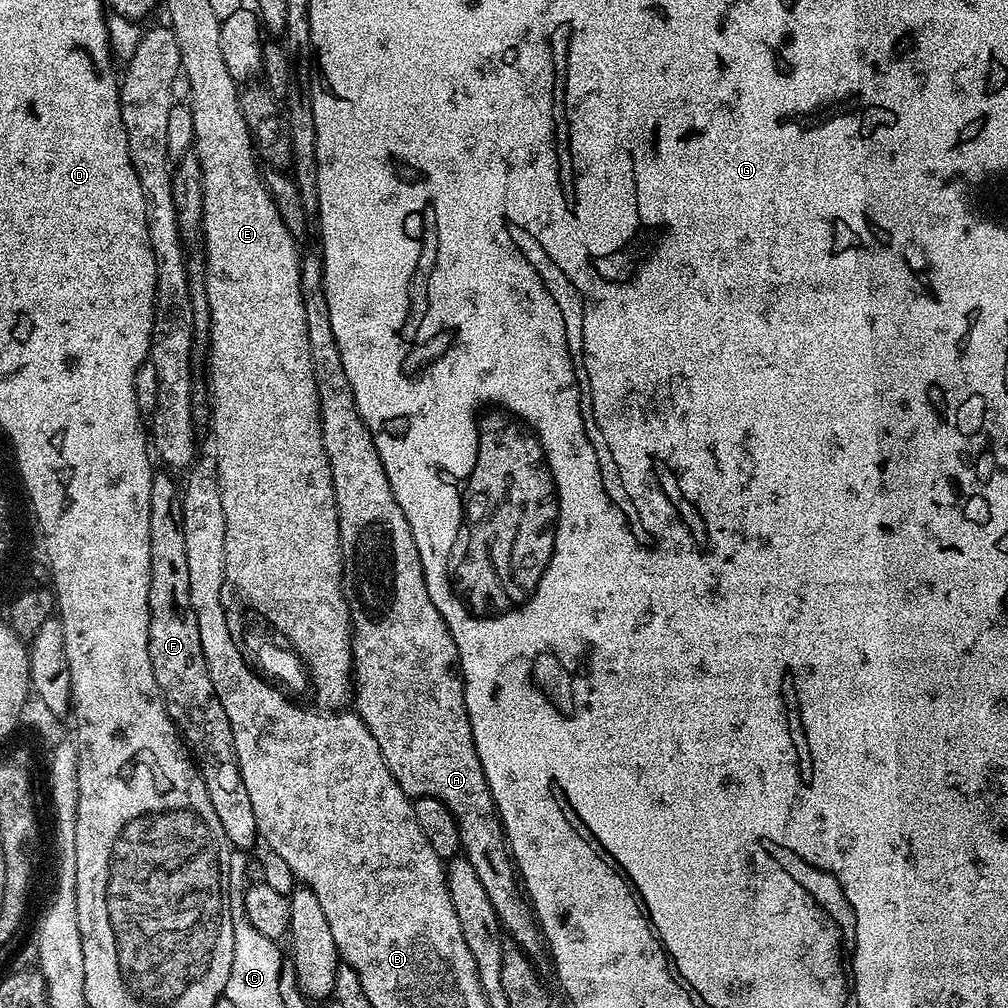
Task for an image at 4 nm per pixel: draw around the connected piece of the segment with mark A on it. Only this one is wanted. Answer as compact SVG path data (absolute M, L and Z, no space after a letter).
M305 255L301 259L300 289L306 310L314 386L318 386L324 449L330 462L338 506L340 553L344 559L342 583L352 619L354 711L368 727L370 734L374 734L374 742L378 742L378 750L382 750L382 758L396 785L410 798L438 798L454 814L458 822L463 857L474 867L478 880L485 887L486 896L494 906L501 929L530 958L536 958L540 952L543 953L544 939L512 863L504 825L497 814L496 803L493 802L478 750L474 746L474 734L466 714L464 682L458 667L458 646L442 614L438 614L438 606L430 602L430 590L426 590L426 578L410 522L406 522L406 514L402 514L402 506L398 506L390 490L382 458L378 458L370 430L366 422L362 422L362 414L358 414L350 382L346 379L346 370L342 370L342 354L338 354L338 342L334 342L334 330L330 330L330 309L326 307L324 297L324 265L319 255Z

